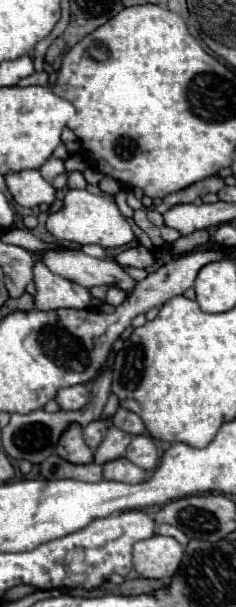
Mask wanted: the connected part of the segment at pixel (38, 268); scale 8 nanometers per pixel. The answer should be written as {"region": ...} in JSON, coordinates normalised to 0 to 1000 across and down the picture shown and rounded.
{"region":[[[144,415],[144,468],[153,488],[144,501],[161,511],[246,511],[246,507],[373,507],[381,504],[381,481],[373,474],[263,458],[203,445],[178,432],[178,415]]]}

